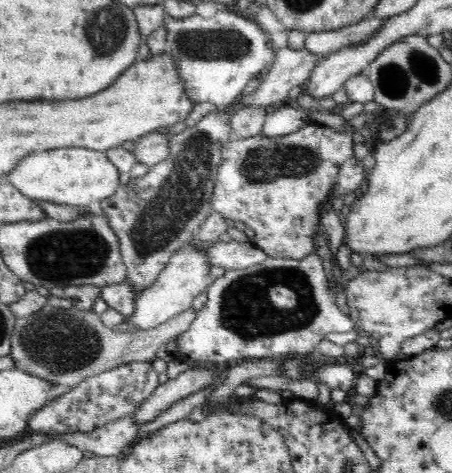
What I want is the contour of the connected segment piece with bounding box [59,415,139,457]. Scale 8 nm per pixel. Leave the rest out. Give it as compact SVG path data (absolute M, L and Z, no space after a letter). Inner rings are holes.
M126 415L122 418L117 418L107 425L101 426L100 428L91 430L90 432L75 432L75 433L64 433L59 436L59 439L65 444L75 446L80 452L88 450L98 456L116 456L120 454L122 450L136 438L138 434L139 426L134 421L134 415Z

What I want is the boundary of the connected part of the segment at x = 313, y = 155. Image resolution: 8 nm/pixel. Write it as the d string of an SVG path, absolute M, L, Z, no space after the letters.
M308 124L303 126L294 132L293 134L286 134L285 136L256 136L249 137L246 139L232 137L228 142L223 145L221 149L222 160L216 168L216 182L214 182L214 192L212 192L212 207L214 212L219 213L222 217L229 219L230 221L242 222L254 230L253 244L260 250L266 253L268 257L284 257L285 259L300 260L305 256L308 256L315 250L315 245L313 244L313 236L320 225L319 219L321 216L321 207L325 201L331 196L333 186L336 184L336 178L338 178L338 173L341 164L350 158L354 157L353 146L350 136L339 133L332 128L324 127L323 125Z

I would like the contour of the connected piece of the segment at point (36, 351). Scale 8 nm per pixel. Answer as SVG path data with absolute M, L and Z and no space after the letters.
M47 302L44 308L33 312L30 316L16 319L11 334L10 356L12 356L15 366L20 370L32 376L43 378L56 386L68 386L68 388L73 389L78 384L82 384L86 378L102 374L106 370L112 370L112 368L118 368L122 364L152 361L156 358L157 350L162 344L166 344L172 338L176 338L188 330L188 326L192 324L192 320L196 318L198 312L195 309L188 309L163 322L160 326L134 333L123 333L106 327L97 313L80 310L77 306L70 309L58 308Z

